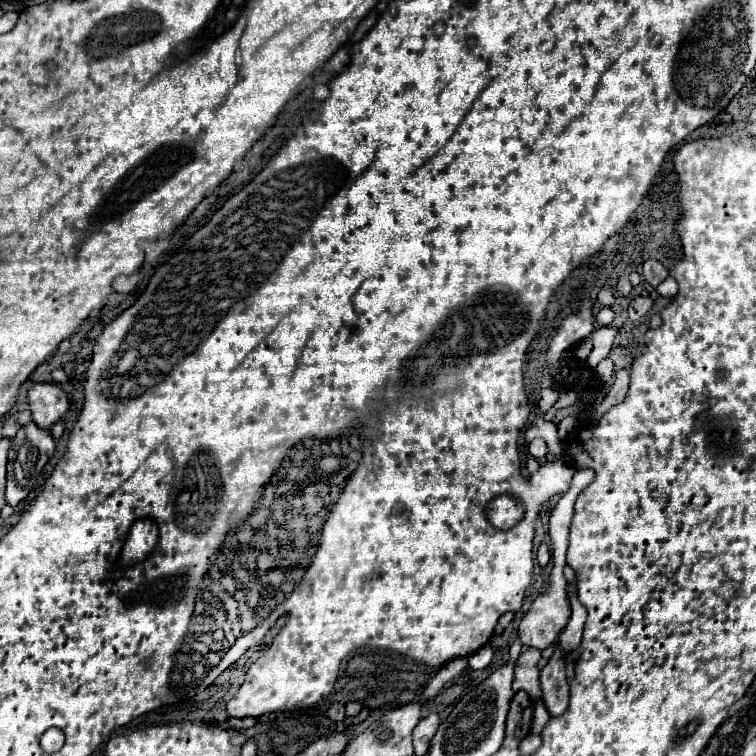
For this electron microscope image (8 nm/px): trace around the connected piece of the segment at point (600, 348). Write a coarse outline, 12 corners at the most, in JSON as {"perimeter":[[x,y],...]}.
{"perimeter":[[598,327],[592,333],[592,353],[588,369],[608,357],[616,329]]}

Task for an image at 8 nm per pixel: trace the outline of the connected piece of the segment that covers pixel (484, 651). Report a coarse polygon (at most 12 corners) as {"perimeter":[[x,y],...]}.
{"perimeter":[[486,645],[468,657],[472,669],[486,669],[492,663],[494,647]]}

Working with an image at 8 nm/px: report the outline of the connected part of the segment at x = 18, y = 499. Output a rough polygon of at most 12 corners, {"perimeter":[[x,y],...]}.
{"perimeter":[[28,423],[8,451],[6,503],[16,509],[34,489],[56,445]]}

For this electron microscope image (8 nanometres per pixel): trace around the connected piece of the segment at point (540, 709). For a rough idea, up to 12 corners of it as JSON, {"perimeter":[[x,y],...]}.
{"perimeter":[[544,703],[534,705],[532,733],[540,735],[550,719]]}

